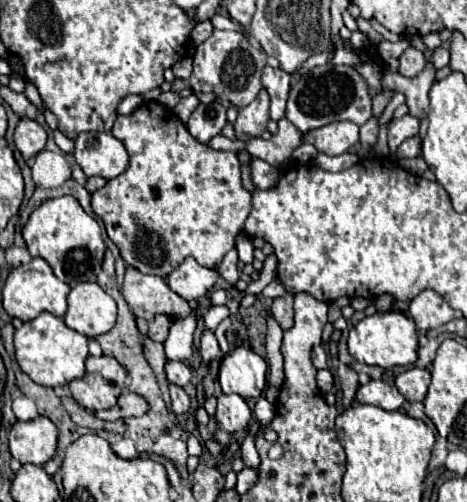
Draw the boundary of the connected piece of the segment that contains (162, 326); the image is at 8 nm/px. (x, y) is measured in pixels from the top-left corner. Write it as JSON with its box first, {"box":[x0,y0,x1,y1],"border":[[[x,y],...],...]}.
{"box":[146,315,172,343],"border":[[[156,315],[154,321],[148,323],[148,329],[146,329],[146,335],[156,341],[156,343],[164,343],[164,339],[168,337],[168,329],[172,325],[172,317],[170,315]]]}

